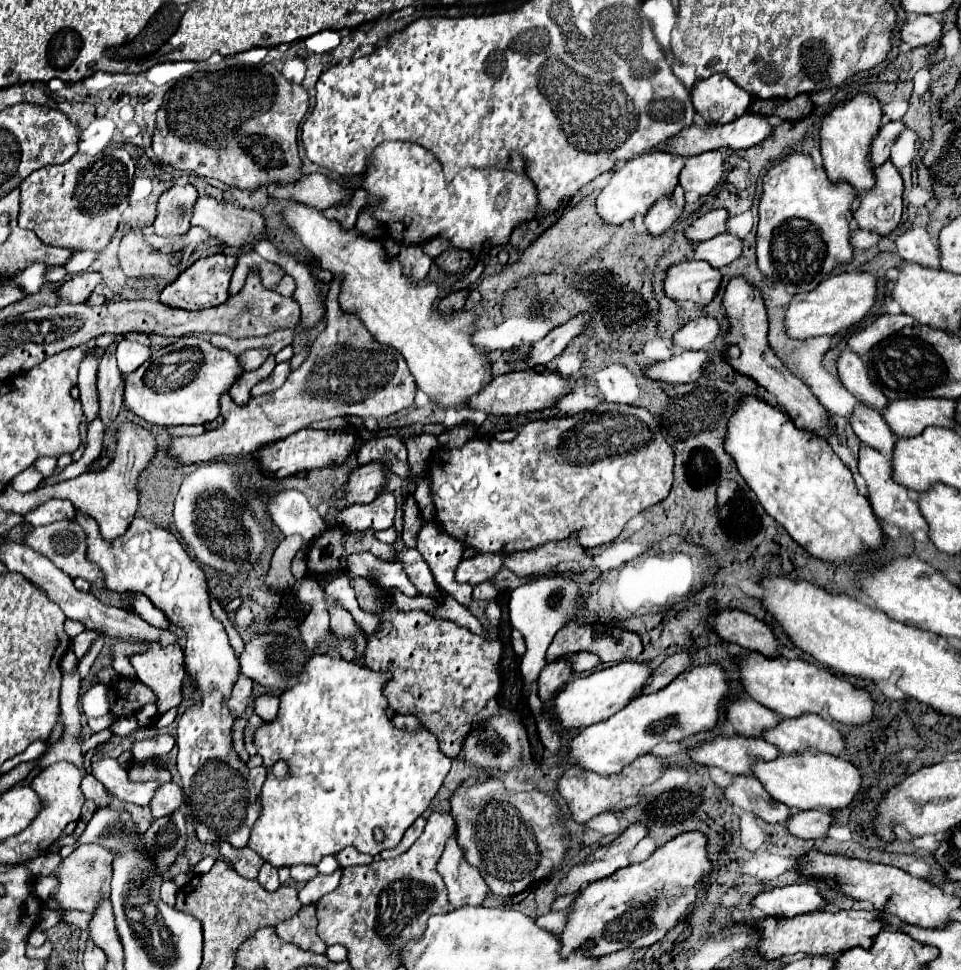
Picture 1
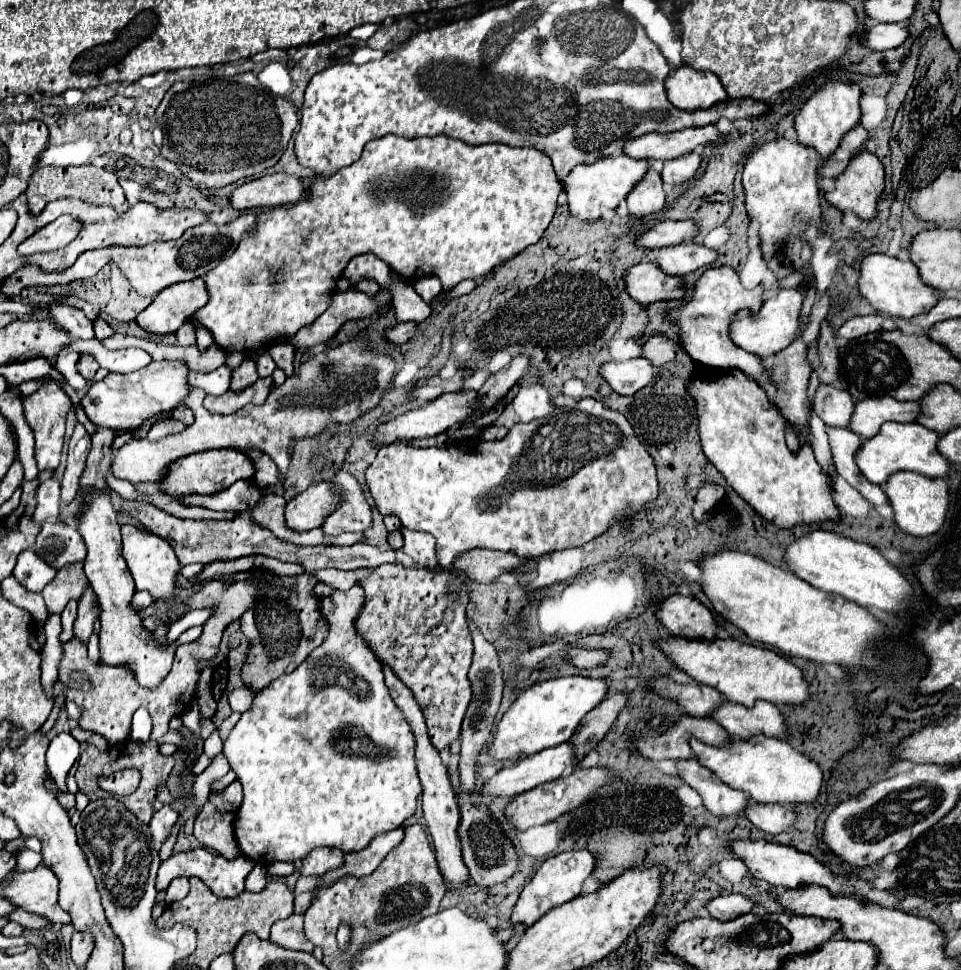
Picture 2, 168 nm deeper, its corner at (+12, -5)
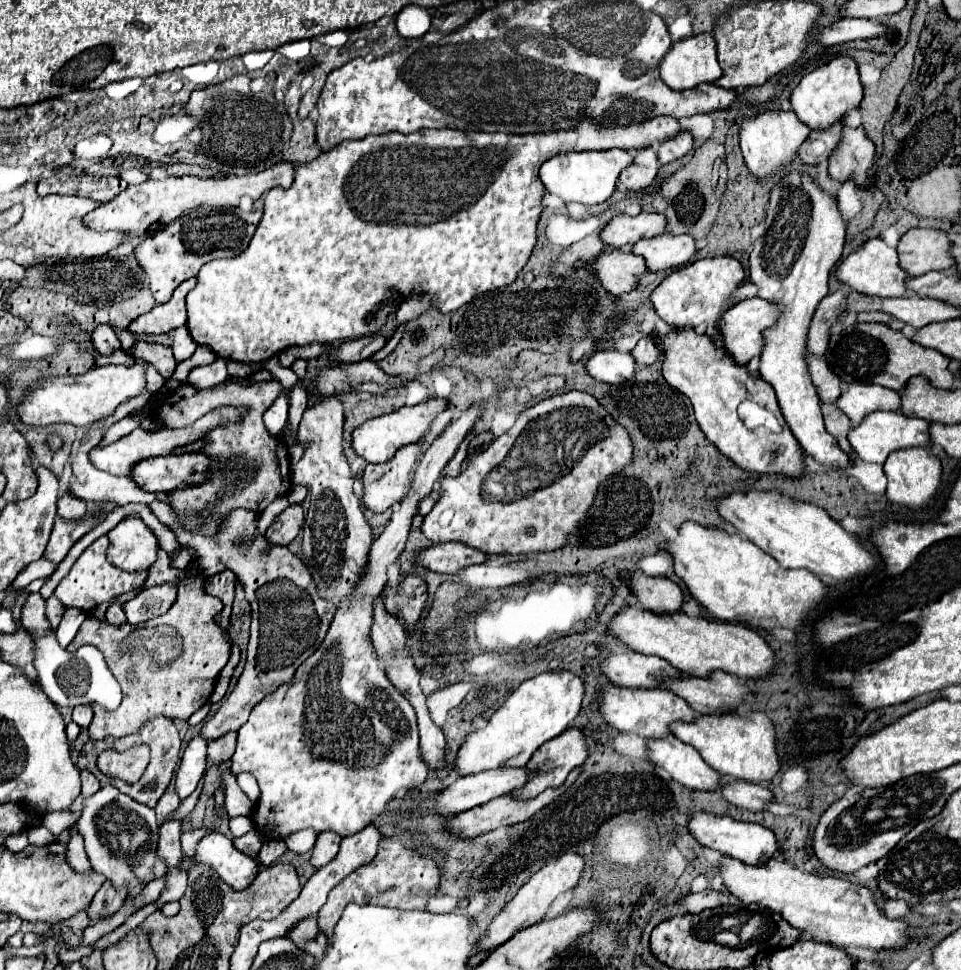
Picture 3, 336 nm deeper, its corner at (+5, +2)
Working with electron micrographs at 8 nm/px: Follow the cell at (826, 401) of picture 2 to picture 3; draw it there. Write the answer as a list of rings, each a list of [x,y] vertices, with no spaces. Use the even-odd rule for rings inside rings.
[[[807,356],[807,364],[811,370],[813,384],[819,388],[821,402],[835,404],[835,400],[839,400],[839,396],[841,396],[841,386],[843,386],[839,376],[835,376],[835,372],[831,372],[831,368],[827,366],[827,362],[823,358]]]

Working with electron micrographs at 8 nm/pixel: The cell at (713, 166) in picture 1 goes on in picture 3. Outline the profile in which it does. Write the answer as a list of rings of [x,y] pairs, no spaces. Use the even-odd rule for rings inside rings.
[[[681,132],[677,138],[667,140],[659,146],[659,162],[669,164],[675,160],[681,160],[693,150],[693,136],[689,132]]]

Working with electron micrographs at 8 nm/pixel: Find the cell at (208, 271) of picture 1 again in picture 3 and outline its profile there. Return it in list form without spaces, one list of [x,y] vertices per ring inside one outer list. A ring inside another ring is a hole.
[[[195,278],[179,284],[179,288],[173,292],[169,302],[165,302],[161,306],[155,306],[147,314],[143,314],[137,320],[133,320],[131,326],[129,326],[129,332],[165,334],[165,332],[171,332],[171,330],[175,330],[179,326],[185,326],[187,324],[185,298],[195,288],[195,284],[197,284]]]

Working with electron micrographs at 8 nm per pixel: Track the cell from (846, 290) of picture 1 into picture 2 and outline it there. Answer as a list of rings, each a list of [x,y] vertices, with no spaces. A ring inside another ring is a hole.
[[[780,289],[774,297],[768,297],[762,301],[762,307],[758,311],[740,311],[734,315],[730,321],[730,337],[732,341],[742,347],[748,353],[754,353],[758,357],[774,355],[780,349],[788,347],[792,339],[798,335],[798,317],[800,317],[800,307],[804,301],[804,291],[802,289]]]

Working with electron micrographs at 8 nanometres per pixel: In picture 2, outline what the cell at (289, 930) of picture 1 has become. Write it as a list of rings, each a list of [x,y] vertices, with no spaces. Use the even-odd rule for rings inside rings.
[[[296,913],[272,925],[270,941],[284,949],[294,949],[294,951],[312,953],[314,949],[314,945],[304,935],[304,915],[296,915]]]

